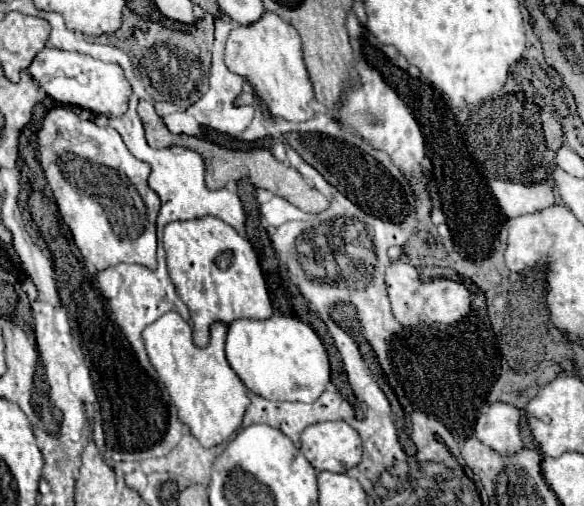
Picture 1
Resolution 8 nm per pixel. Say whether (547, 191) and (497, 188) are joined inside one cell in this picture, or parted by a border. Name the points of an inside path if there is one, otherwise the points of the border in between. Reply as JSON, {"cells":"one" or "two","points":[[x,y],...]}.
{"cells":"one","points":[[521,199]]}

